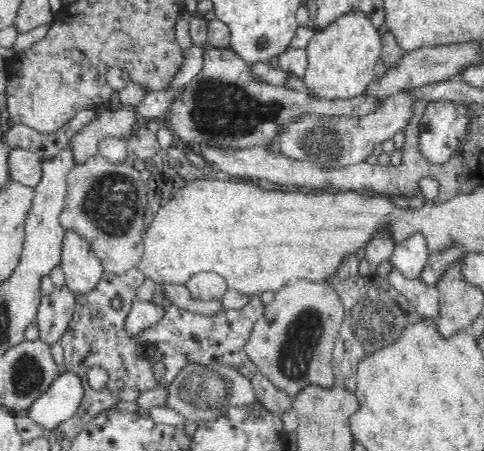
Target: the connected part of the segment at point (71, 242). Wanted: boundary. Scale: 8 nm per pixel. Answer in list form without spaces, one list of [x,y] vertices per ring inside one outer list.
[[[74,228],[65,229],[61,247],[65,284],[75,293],[88,292],[94,288],[104,270],[87,237]]]

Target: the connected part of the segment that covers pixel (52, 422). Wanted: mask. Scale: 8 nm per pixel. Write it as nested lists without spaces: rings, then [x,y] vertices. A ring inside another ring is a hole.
[[[66,370],[59,374],[50,389],[32,404],[29,417],[48,431],[63,421],[72,419],[84,395],[82,377],[78,373]]]

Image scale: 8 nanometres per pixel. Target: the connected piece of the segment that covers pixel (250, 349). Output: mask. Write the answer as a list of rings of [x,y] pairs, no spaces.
[[[296,279],[265,304],[243,349],[256,363],[257,371],[292,398],[312,382],[326,386],[336,382],[333,351],[343,318],[343,301],[326,280]]]

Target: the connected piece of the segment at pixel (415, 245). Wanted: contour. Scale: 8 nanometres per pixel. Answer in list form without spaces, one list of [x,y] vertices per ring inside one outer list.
[[[412,232],[402,242],[395,243],[395,249],[390,256],[390,261],[406,278],[419,278],[424,266],[427,264],[430,253],[427,238],[420,232]]]

